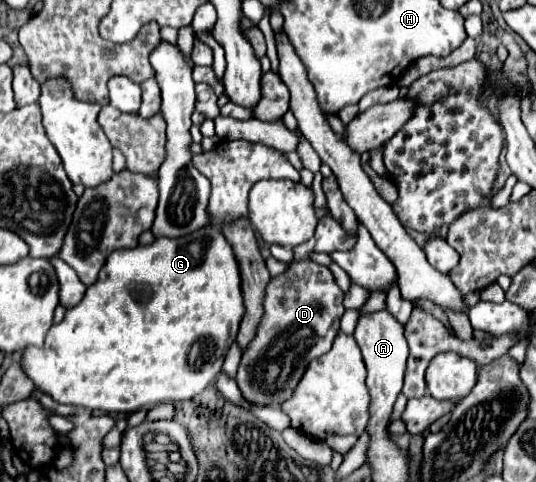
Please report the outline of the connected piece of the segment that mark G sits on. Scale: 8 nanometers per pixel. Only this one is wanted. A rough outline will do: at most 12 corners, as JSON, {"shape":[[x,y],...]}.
{"shape":[[217,227],[117,249],[25,373],[133,413],[201,393],[245,315]]}

